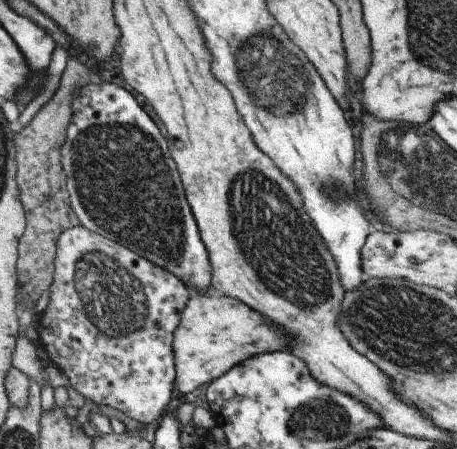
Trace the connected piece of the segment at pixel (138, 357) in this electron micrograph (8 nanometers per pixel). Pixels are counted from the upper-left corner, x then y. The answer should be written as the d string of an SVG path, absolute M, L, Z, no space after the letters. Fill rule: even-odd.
M77 226L70 230L65 230L58 241L58 255L56 256L56 276L53 285L49 289L50 297L46 309L38 316L38 331L40 333L40 343L46 351L49 361L54 363L67 375L71 387L81 393L85 398L91 399L97 404L108 405L125 412L133 419L141 423L148 424L157 421L165 411L165 405L171 399L171 389L173 389L173 343L176 328L179 327L182 311L186 307L187 291L181 285L177 277L173 277L170 271L156 264L147 256L139 255L130 247L125 247L122 243L107 239L107 236L91 231L85 226Z

